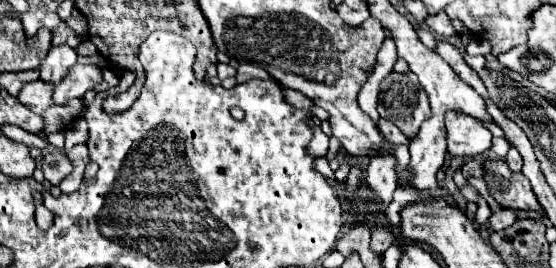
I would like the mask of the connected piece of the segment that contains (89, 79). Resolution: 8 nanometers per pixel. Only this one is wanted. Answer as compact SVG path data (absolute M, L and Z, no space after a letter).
M77 62L75 68L71 68L71 72L67 72L63 82L59 82L55 86L53 100L57 104L65 104L73 98L81 98L87 90L97 86L101 80L103 80L101 68L97 68L93 64L79 64Z

